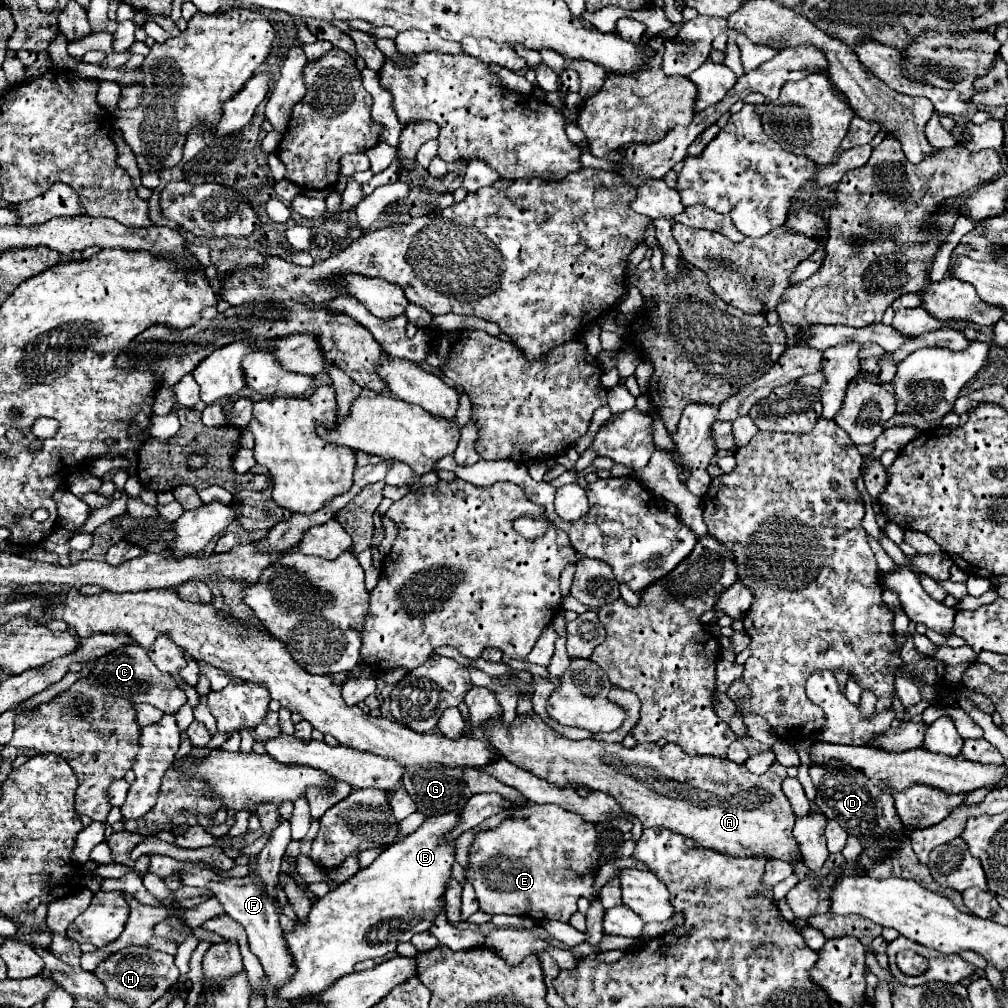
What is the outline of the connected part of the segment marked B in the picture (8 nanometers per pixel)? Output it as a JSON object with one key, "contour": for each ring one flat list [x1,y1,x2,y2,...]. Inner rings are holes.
{"contour":[[448,812,444,816,426,818,426,822,410,836,400,842,390,844,382,850,382,854,366,868,354,874,348,882,340,884,336,890,328,892,318,904,312,906,312,912,306,922,296,922,296,930,284,934,288,940,288,948,294,956,294,964,298,968,296,978,292,978,282,990,280,998,292,998,302,994,320,994,330,988,338,978,350,974,354,966,368,958,382,958,396,950,398,944,410,942,414,934,428,932,442,910,442,898,452,878,454,864,454,844,440,840,448,832,454,830,460,812]]}

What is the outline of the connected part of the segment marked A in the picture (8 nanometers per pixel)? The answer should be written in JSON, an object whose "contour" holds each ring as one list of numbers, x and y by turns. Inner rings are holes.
{"contour":[[538,714,518,716,512,724,504,724,502,718,486,720,480,724,488,742,512,764,520,764,520,768,536,774,538,778,558,786,558,788,578,788,584,786,588,790,598,790,614,796,628,812,636,814,644,828,660,826,682,836,692,838,704,848,716,848,718,852,728,852,730,856,764,856,778,858,790,862,792,856,800,860,796,840,792,836,794,816,784,796,780,784,782,778,774,772,766,772,762,776,750,774,746,766,738,766,726,758,714,756,690,756,676,748,676,744,666,744,658,748,654,742,638,744,634,748,624,748,622,744,608,744,600,740,568,740,556,730,552,730]]}

